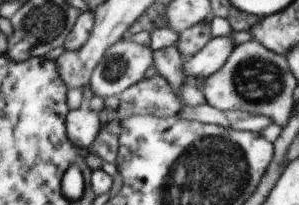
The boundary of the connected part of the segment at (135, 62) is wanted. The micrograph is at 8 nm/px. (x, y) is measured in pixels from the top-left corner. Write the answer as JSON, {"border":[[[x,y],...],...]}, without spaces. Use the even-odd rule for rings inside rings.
{"border":[[[120,39],[106,52],[93,71],[90,88],[103,99],[119,96],[146,76],[150,68],[150,47],[145,43]]]}

